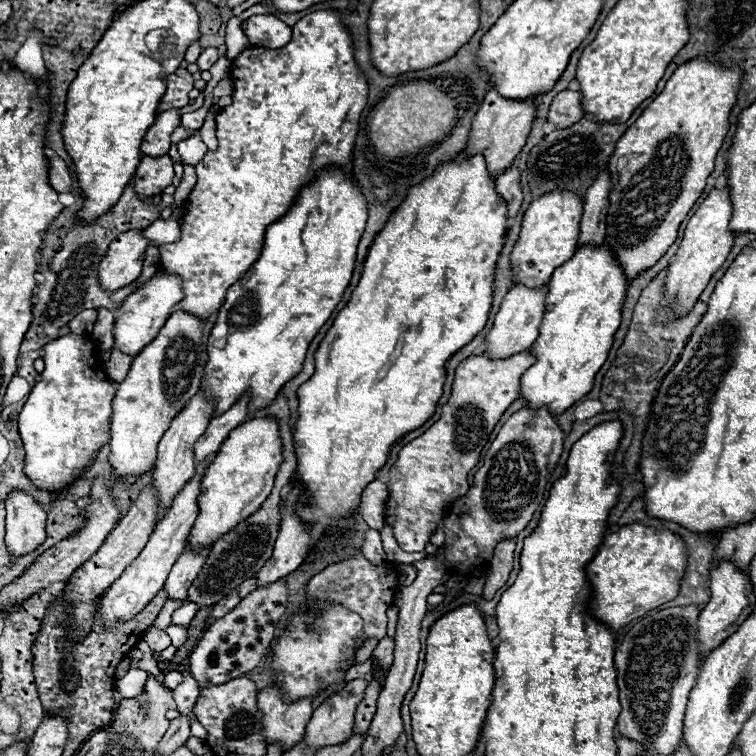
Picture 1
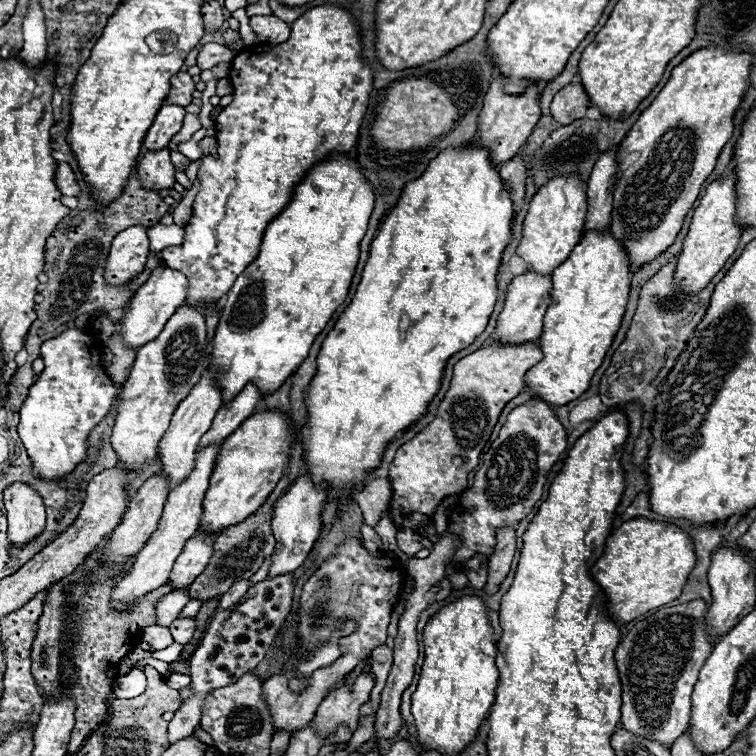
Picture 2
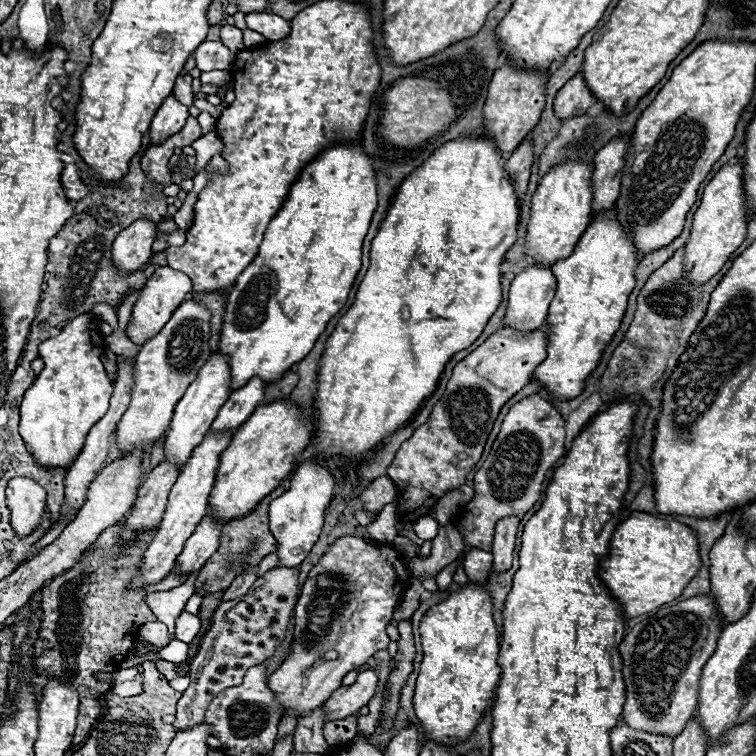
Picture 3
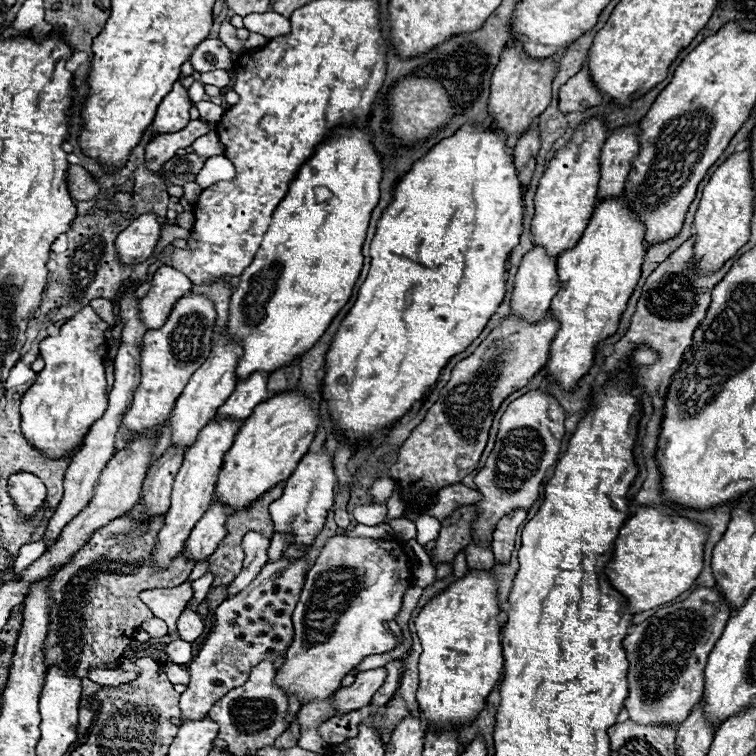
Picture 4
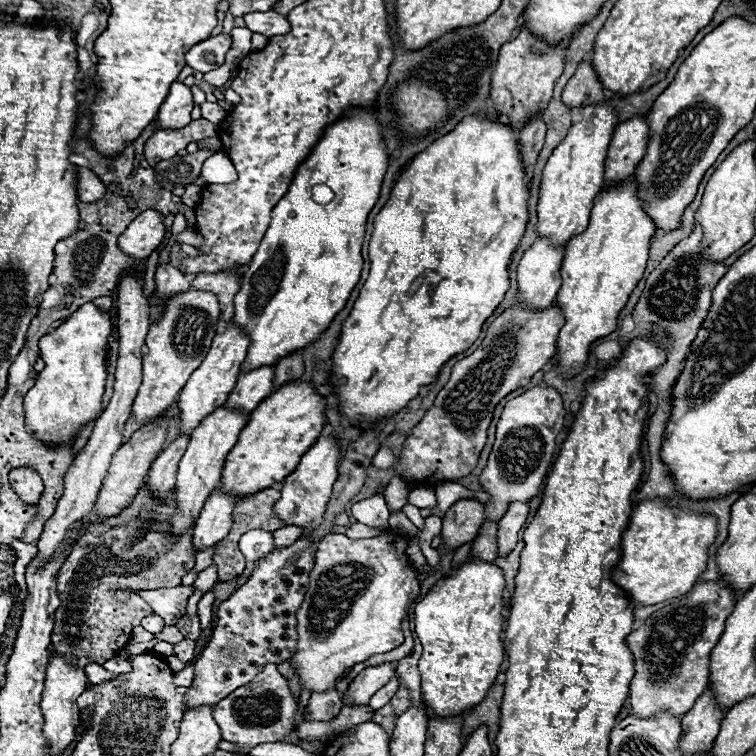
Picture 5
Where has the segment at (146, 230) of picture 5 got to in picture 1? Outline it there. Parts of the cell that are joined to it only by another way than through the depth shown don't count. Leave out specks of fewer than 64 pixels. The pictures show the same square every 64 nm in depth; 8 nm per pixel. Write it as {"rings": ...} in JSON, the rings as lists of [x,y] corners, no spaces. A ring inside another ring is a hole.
{"rings":[[[142,230],[122,232],[100,262],[100,284],[118,290],[134,282],[142,272],[146,248],[148,240],[142,236]]]}

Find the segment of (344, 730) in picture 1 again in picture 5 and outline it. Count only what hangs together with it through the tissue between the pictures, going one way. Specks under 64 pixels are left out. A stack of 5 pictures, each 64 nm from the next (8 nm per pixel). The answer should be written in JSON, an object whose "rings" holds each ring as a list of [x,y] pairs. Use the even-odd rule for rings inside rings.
{"rings":[[[384,662],[378,666],[364,668],[348,686],[348,692],[342,696],[344,704],[368,704],[368,700],[384,688],[396,676],[396,664]]]}

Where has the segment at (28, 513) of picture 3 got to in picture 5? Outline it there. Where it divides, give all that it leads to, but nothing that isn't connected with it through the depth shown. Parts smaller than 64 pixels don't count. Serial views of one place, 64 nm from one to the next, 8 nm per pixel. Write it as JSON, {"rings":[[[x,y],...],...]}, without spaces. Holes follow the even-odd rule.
{"rings":[[[20,466],[14,468],[10,472],[10,486],[12,490],[16,490],[16,494],[30,506],[34,506],[44,490],[42,478],[38,476],[38,472],[30,466]]]}

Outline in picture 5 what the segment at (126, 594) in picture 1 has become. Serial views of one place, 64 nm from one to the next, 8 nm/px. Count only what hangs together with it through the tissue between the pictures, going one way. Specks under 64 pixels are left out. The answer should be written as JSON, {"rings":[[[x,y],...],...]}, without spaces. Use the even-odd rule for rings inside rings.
{"rings":[[[220,406],[212,414],[208,414],[200,422],[200,426],[190,434],[188,450],[182,456],[180,468],[178,468],[178,482],[176,482],[178,510],[176,510],[176,516],[172,518],[170,532],[184,532],[184,528],[192,526],[192,522],[200,514],[200,508],[204,506],[204,500],[208,498],[208,492],[212,492],[212,488],[216,488],[220,484],[226,456],[238,442],[238,436],[242,432],[242,428],[248,424],[248,418],[250,418],[248,412]]]}

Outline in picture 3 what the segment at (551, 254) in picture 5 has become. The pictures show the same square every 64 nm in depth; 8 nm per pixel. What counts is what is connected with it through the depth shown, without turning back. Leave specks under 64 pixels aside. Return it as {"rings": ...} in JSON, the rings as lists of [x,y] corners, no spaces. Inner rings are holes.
{"rings":[[[528,262],[510,284],[504,324],[510,324],[510,328],[516,328],[516,332],[530,332],[530,328],[540,328],[546,322],[554,292],[556,278],[552,268],[546,268],[538,262]]]}

